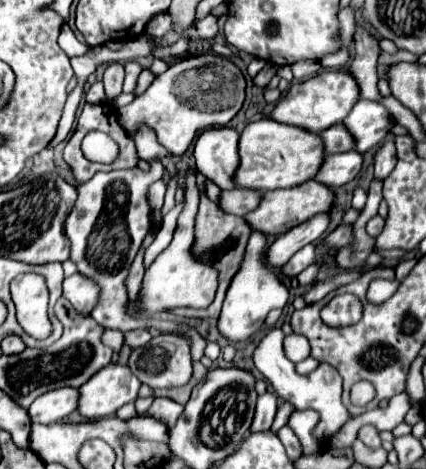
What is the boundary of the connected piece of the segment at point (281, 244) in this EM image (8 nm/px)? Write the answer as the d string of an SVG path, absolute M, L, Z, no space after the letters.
M321 213L321 215L317 215L317 217L309 219L309 221L293 227L293 229L289 229L287 233L277 237L269 245L267 255L265 255L267 265L271 269L277 269L277 267L285 265L291 259L291 255L295 255L301 247L317 241L323 235L323 231L327 229L327 225L329 225L329 215Z

